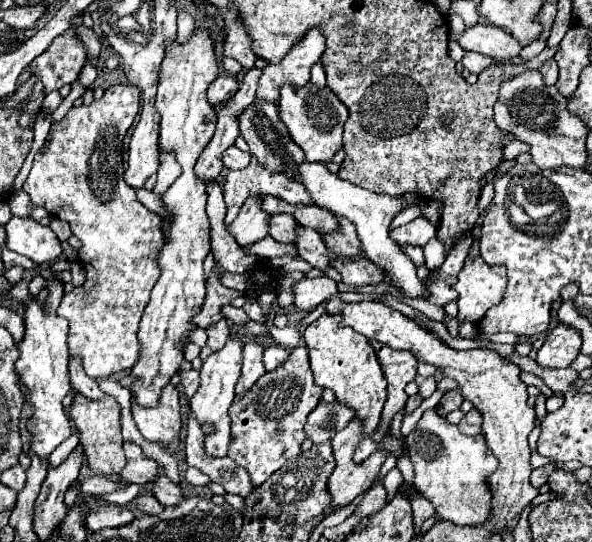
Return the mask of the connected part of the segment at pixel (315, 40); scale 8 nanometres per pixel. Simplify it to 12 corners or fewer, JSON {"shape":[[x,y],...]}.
{"shape":[[320,28],[308,30],[278,64],[268,64],[258,98],[278,102],[278,86],[304,86],[326,50]]}

